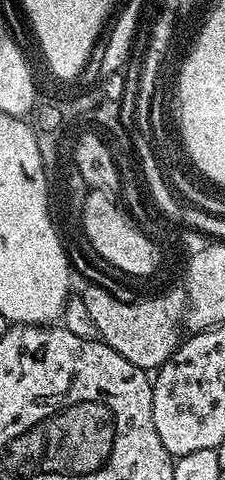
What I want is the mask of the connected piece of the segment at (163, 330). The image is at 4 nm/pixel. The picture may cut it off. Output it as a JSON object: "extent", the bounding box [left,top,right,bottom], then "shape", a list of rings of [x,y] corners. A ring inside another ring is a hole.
{"extent":[80,285,188,372],"shape":[[[105,285],[86,286],[80,290],[84,300],[84,308],[88,308],[88,316],[92,316],[92,324],[96,324],[98,338],[108,348],[120,352],[128,364],[136,364],[136,368],[147,372],[157,371],[159,366],[170,361],[183,341],[184,319],[188,309],[185,289],[166,290],[162,298],[142,298],[126,301],[118,299],[113,289]]]}

